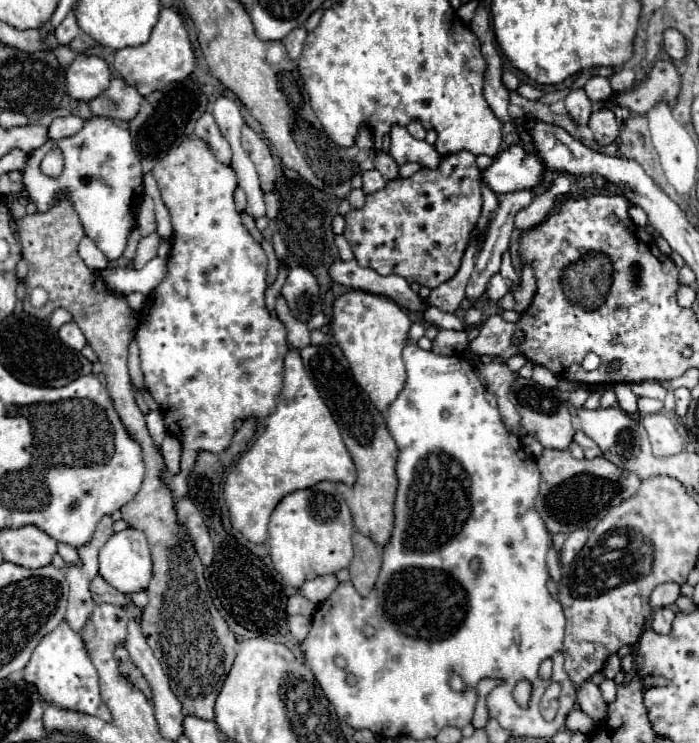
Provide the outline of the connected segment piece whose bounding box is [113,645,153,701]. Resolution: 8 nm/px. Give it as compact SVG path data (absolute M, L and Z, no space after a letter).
M117 645L117 649L115 649L113 655L115 655L115 659L119 661L119 673L121 673L121 675L123 675L135 689L139 689L141 693L145 693L145 697L147 697L149 701L153 701L151 687L149 687L147 679L143 677L141 669L131 661L131 657L129 657L125 645Z

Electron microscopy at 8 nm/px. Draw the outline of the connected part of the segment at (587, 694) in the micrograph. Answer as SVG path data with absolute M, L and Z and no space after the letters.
M591 681L583 683L583 687L577 691L577 703L579 703L579 709L593 719L593 723L599 725L599 723L607 721L609 709L595 683L591 683Z

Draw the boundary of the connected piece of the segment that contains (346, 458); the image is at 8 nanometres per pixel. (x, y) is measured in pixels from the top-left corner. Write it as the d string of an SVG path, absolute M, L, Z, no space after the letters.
M291 349L285 357L283 391L277 399L275 413L265 419L265 433L259 435L253 447L243 453L231 475L227 475L223 495L229 507L231 525L251 543L263 543L267 539L269 517L281 497L299 489L309 489L319 481L355 485L355 479L353 459L343 443L341 431L305 373L299 351Z

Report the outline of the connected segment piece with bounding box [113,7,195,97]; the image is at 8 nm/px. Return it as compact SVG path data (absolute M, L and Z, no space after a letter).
M163 7L159 13L159 19L151 31L149 41L143 45L137 45L137 47L123 47L123 49L115 51L113 67L129 85L135 85L135 89L143 97L151 95L157 89L163 89L163 85L169 85L171 81L181 81L181 79L189 77L195 67L195 55L193 55L189 35L187 35L179 15L173 9Z

